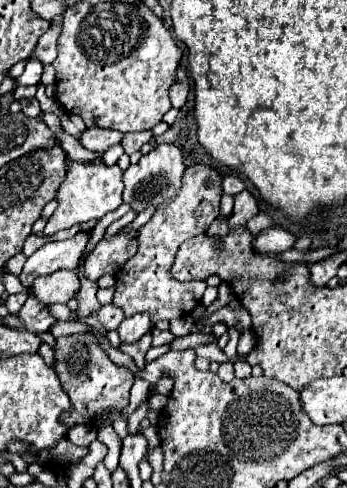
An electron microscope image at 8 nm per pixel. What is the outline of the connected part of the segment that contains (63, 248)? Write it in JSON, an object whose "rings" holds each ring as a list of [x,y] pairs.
{"rings":[[[78,230],[78,234],[64,242],[46,242],[38,248],[24,264],[22,274],[18,276],[26,288],[32,286],[34,278],[52,274],[56,270],[68,268],[74,270],[78,266],[78,258],[82,256],[90,238],[90,230]]]}

